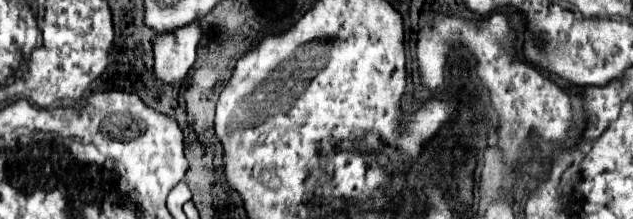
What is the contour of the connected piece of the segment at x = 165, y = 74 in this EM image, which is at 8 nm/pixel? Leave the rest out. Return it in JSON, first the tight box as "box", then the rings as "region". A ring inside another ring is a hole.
{"box":[153,19,201,83],"region":[[[195,19],[185,27],[159,33],[153,41],[157,79],[163,83],[183,79],[191,69],[191,65],[195,63],[199,39],[201,39],[199,19]]]}

